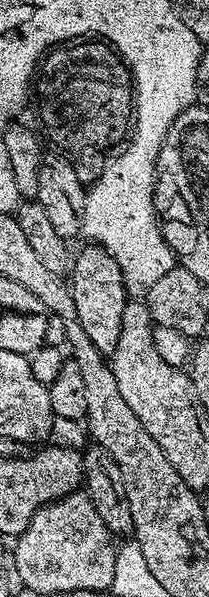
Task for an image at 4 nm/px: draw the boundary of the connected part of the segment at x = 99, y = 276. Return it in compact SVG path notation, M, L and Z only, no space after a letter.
M86 244L81 254L71 261L71 288L75 299L75 315L87 339L95 343L100 353L112 355L116 351L122 330L123 313L127 302L124 277L119 263L99 244Z

